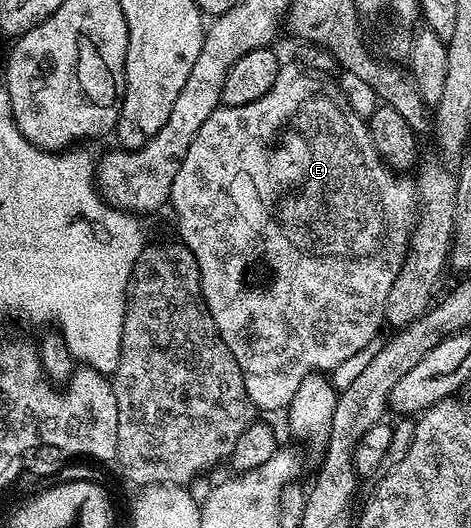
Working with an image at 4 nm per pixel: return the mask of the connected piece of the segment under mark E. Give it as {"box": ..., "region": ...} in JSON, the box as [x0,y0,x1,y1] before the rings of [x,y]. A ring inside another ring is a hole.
{"box":[170,63,417,413],"region":[[[284,63],[280,67],[273,86],[255,102],[244,104],[223,104],[209,119],[205,126],[197,130],[197,138],[193,138],[193,146],[189,146],[189,154],[185,154],[185,162],[181,162],[181,170],[177,170],[177,178],[173,178],[170,207],[175,207],[179,215],[178,239],[197,258],[201,270],[201,286],[203,297],[207,303],[209,314],[221,334],[221,338],[237,358],[237,366],[241,366],[241,374],[245,378],[245,390],[260,413],[275,412],[286,409],[297,388],[307,375],[315,373],[334,373],[345,358],[353,358],[357,350],[365,350],[365,346],[376,343],[375,335],[379,327],[384,327],[387,315],[387,299],[397,274],[401,274],[401,266],[407,257],[407,247],[411,241],[411,230],[415,226],[417,215],[417,184],[407,174],[397,174],[383,160],[377,146],[373,144],[368,121],[358,116],[349,106],[345,94],[338,83],[326,75],[312,72],[302,63]],[[253,258],[271,258],[275,270],[275,282],[263,294],[257,290],[245,290],[241,284],[243,268],[247,260]]]}

